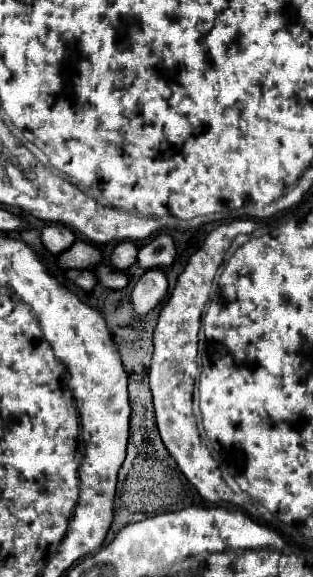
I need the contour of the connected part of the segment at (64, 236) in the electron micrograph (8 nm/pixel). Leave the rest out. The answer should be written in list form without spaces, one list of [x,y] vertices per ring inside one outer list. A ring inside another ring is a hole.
[[[53,224],[53,226],[43,228],[41,240],[43,240],[43,246],[51,254],[61,254],[61,252],[69,250],[69,246],[75,242],[75,234],[69,228],[65,228],[63,224]]]

